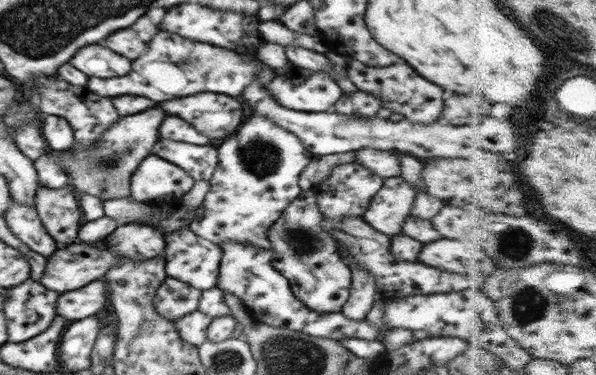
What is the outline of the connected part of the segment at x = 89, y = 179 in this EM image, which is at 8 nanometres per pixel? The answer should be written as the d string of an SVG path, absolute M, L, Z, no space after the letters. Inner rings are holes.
M151 108L141 114L119 118L100 136L94 150L77 150L71 147L63 152L51 152L52 159L68 174L70 184L78 196L90 194L98 196L103 201L129 197L131 177L141 161L147 155L151 155L163 118L165 112L161 108ZM90 154L94 154L95 158L89 160Z

